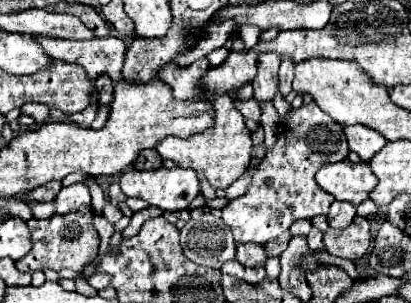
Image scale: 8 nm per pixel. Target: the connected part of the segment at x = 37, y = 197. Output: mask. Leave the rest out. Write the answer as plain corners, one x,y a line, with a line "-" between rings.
52,181
48,185
42,185
42,187
36,187
34,191
26,191
24,199
28,203
46,203
50,199
54,199
54,195
62,189
62,183
60,181

